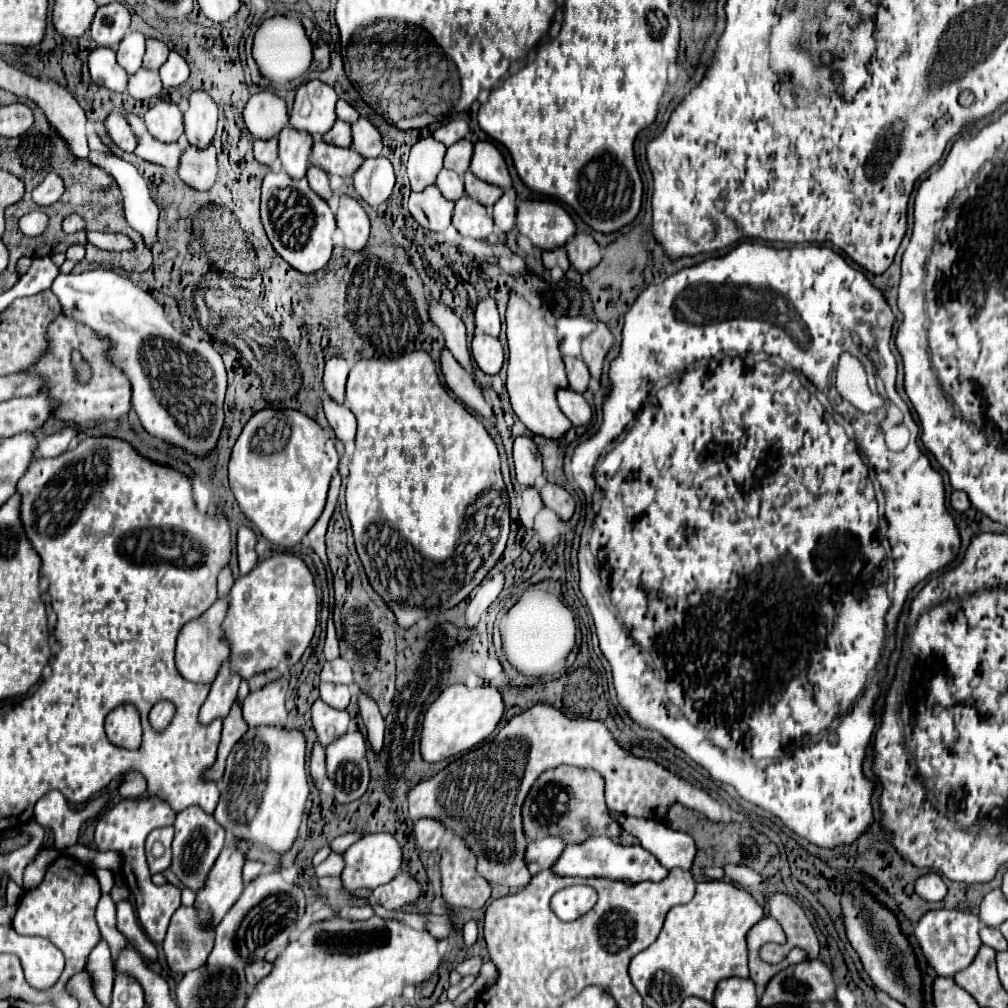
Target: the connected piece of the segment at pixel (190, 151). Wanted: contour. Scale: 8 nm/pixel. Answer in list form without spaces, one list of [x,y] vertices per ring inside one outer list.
[[[188,146],[180,160],[178,176],[186,186],[190,186],[196,192],[206,192],[216,182],[216,148],[210,146],[206,150],[196,150],[194,146]]]

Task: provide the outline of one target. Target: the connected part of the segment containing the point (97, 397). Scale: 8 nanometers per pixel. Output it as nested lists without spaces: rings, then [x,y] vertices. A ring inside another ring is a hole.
[[[64,316],[50,324],[48,338],[50,338],[48,352],[30,370],[40,372],[46,378],[44,390],[48,390],[56,402],[54,418],[58,418],[62,422],[74,422],[74,424],[92,422],[92,424],[88,424],[88,428],[94,428],[94,426],[102,424],[100,420],[118,420],[118,418],[128,415],[132,410],[132,390],[130,390],[130,382],[122,374],[122,370],[110,362],[110,350],[112,350],[110,338],[98,338],[90,330],[90,326],[82,326],[82,322],[70,322]],[[72,348],[80,350],[82,358],[88,362],[88,366],[92,370],[88,384],[80,384],[76,380],[76,370],[74,370],[72,358],[70,358]]]

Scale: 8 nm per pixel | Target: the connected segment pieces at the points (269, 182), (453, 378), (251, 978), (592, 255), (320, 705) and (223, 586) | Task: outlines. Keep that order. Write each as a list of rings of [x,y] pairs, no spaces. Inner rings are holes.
[[[268,172],[262,182],[260,212],[270,244],[294,270],[312,274],[328,264],[332,256],[332,236],[336,230],[336,220],[326,200],[310,190],[306,178],[292,180],[286,172]]]
[[[442,348],[440,354],[440,366],[442,366],[442,374],[444,380],[448,384],[448,388],[470,408],[474,408],[476,412],[480,412],[484,418],[488,418],[490,422],[494,422],[494,414],[492,414],[492,406],[486,400],[484,392],[476,386],[472,374],[468,374],[456,360],[454,356],[448,352],[448,348]]]
[[[258,960],[258,962],[248,964],[248,966],[246,966],[246,982],[248,982],[250,986],[254,986],[260,978],[264,978],[264,976],[270,972],[270,968],[272,968],[272,964],[266,962],[266,960]]]
[[[576,234],[574,238],[570,238],[570,242],[566,242],[564,248],[568,252],[568,260],[572,268],[576,268],[578,272],[588,272],[602,258],[600,248],[590,234]]]
[[[316,700],[312,706],[312,724],[318,734],[318,742],[328,746],[330,742],[338,740],[348,730],[350,716],[346,710],[336,710],[322,700]]]
[[[226,566],[222,568],[222,572],[218,574],[218,594],[228,594],[230,588],[232,588],[232,582],[234,582],[234,576],[232,576],[232,570]]]

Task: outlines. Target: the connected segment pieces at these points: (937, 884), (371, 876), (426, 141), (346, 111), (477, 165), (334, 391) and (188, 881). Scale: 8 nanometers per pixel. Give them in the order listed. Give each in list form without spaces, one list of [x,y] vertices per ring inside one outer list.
[[[926,874],[916,880],[916,894],[924,900],[942,900],[946,896],[946,884],[940,876]]]
[[[388,832],[366,834],[362,840],[352,844],[344,852],[344,862],[346,862],[346,868],[342,872],[342,882],[344,882],[346,890],[358,890],[358,888],[374,890],[380,884],[390,882],[398,874],[400,864],[402,864],[402,848],[400,848],[398,840]]]
[[[432,136],[418,140],[410,150],[408,160],[408,178],[414,192],[422,192],[426,186],[436,182],[438,170],[442,170],[442,160],[446,146]]]
[[[338,100],[338,104],[336,104],[336,114],[338,114],[338,118],[340,120],[344,120],[344,122],[348,122],[348,124],[354,124],[356,120],[358,120],[358,112],[348,104],[348,102],[344,102],[344,100]]]
[[[480,140],[474,144],[474,156],[470,164],[470,172],[474,172],[480,180],[490,182],[500,188],[512,188],[512,178],[504,160],[504,154],[498,146],[488,140]]]
[[[334,356],[326,362],[326,368],[324,368],[324,392],[326,392],[326,396],[330,396],[338,402],[344,402],[348,372],[350,372],[350,366],[340,356]]]
[[[190,806],[182,812],[178,812],[174,830],[176,830],[176,836],[172,842],[174,862],[172,862],[170,870],[184,882],[186,888],[190,888],[192,892],[198,892],[198,890],[202,890],[202,886],[206,882],[206,874],[212,870],[220,850],[224,848],[224,830],[222,830],[222,826],[218,826],[218,822],[210,814],[206,814],[198,806]]]

